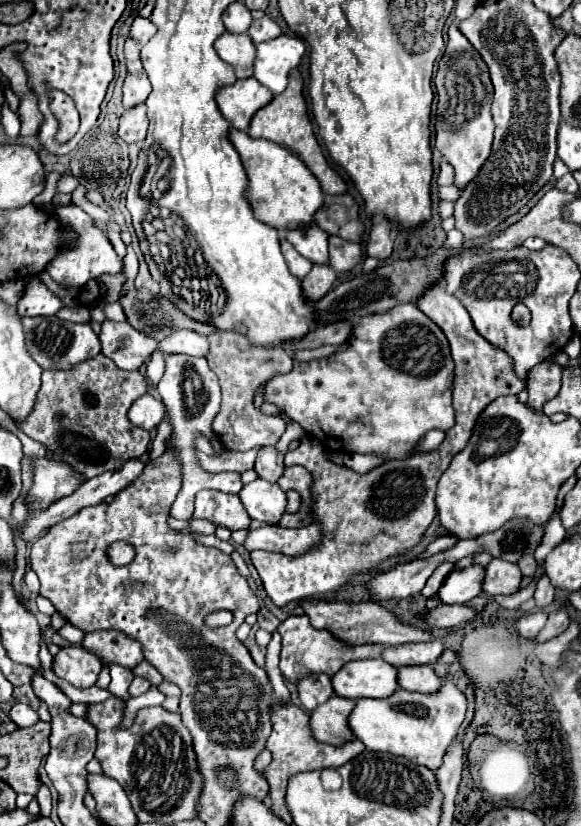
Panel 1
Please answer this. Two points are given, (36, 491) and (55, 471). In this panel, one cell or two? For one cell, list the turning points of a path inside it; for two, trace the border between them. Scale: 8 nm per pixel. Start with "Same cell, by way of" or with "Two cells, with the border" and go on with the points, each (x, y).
Same cell, by way of (47, 481)

